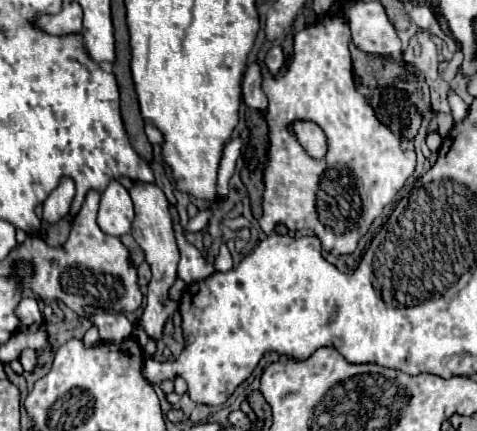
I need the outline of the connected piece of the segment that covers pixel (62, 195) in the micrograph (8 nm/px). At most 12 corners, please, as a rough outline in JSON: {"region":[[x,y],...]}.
{"region":[[62,177],[44,201],[42,221],[56,223],[70,211],[74,181]]}

